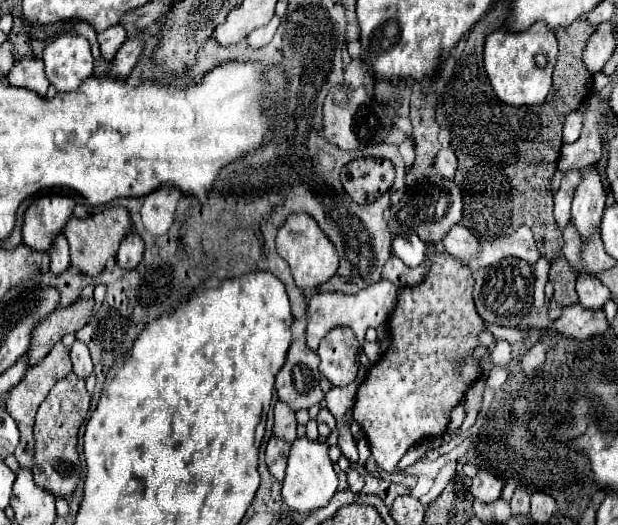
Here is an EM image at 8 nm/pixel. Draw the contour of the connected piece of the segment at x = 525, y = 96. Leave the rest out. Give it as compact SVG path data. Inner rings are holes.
M535 22L529 30L509 34L509 30L499 28L485 38L483 62L487 78L497 94L497 98L511 106L533 106L541 104L551 90L551 74L557 56L555 32L545 26L545 22Z

